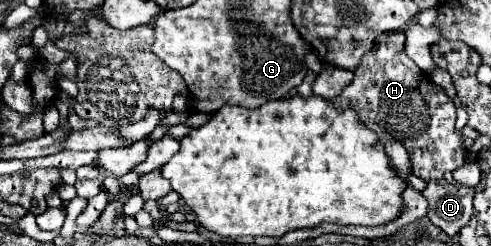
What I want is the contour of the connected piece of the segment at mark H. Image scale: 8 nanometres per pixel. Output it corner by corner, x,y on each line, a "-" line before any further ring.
380,33
376,37
376,43
368,55
364,55
362,63
354,69
354,79
350,85
342,89
342,93
334,99
336,107
354,107
358,111
360,119
370,119
378,123
386,133
390,133
392,139
400,141
412,159
412,171
416,177
422,177
424,181
432,179
442,179
446,171
454,171
464,165
464,147
462,139
458,137
454,123
456,123
456,107
452,99
438,87
434,85
424,71
416,67
416,63
406,55
404,51
404,33

